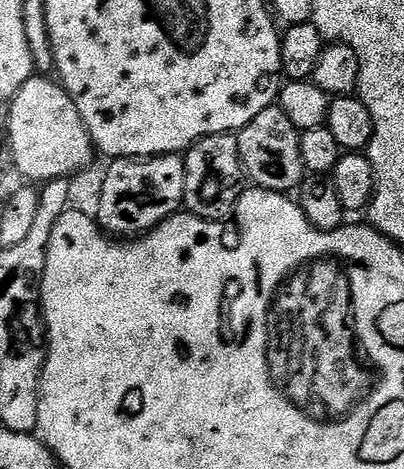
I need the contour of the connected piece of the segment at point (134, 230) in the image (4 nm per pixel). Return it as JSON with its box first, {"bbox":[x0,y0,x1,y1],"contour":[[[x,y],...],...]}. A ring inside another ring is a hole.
{"bbox":[94,155,186,237],"contour":[[[154,155],[143,161],[118,159],[111,166],[100,187],[100,204],[94,210],[95,218],[109,235],[139,237],[184,207],[186,177],[180,155]]]}

